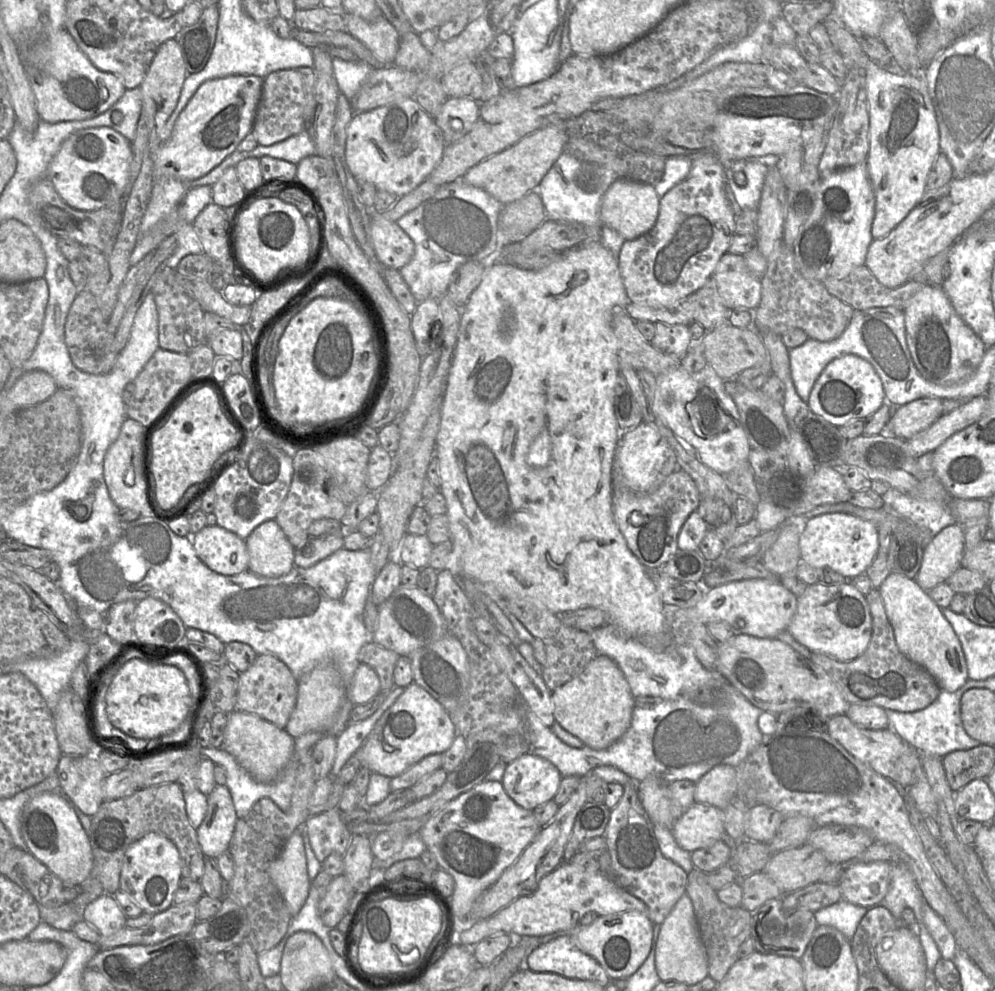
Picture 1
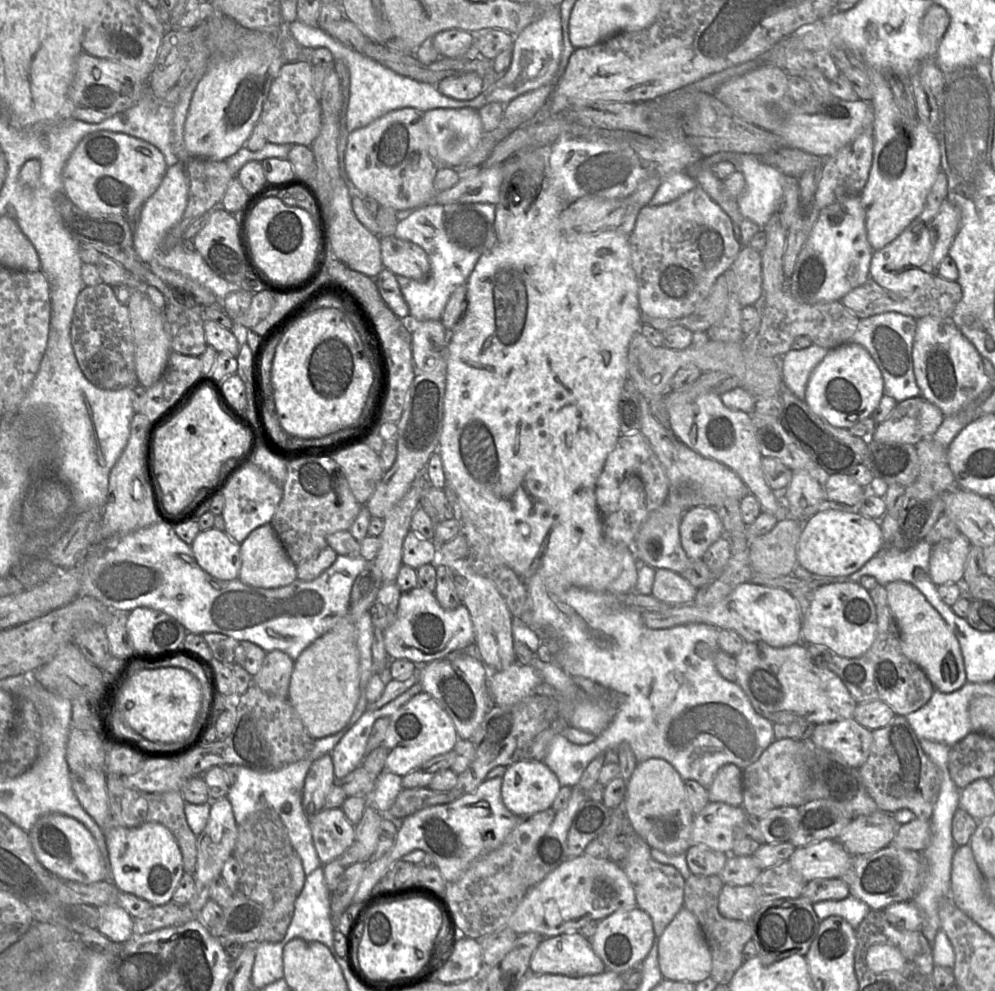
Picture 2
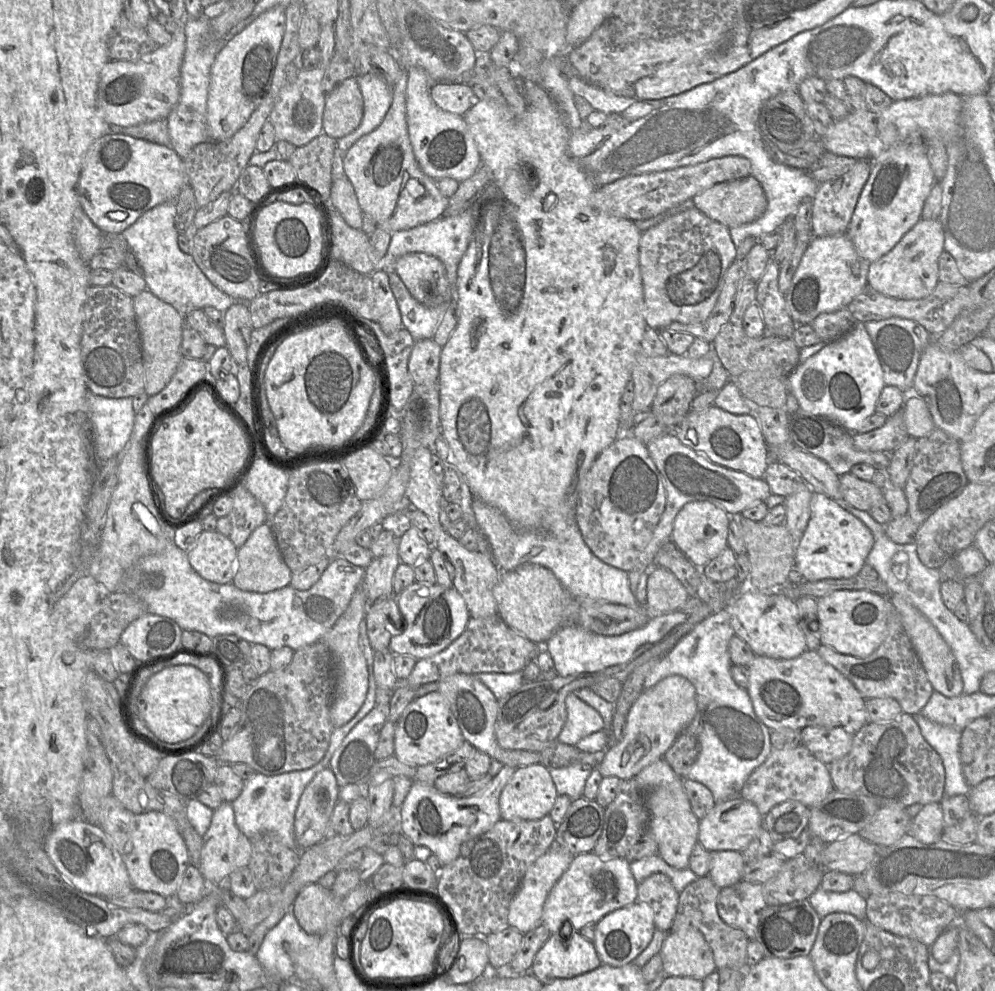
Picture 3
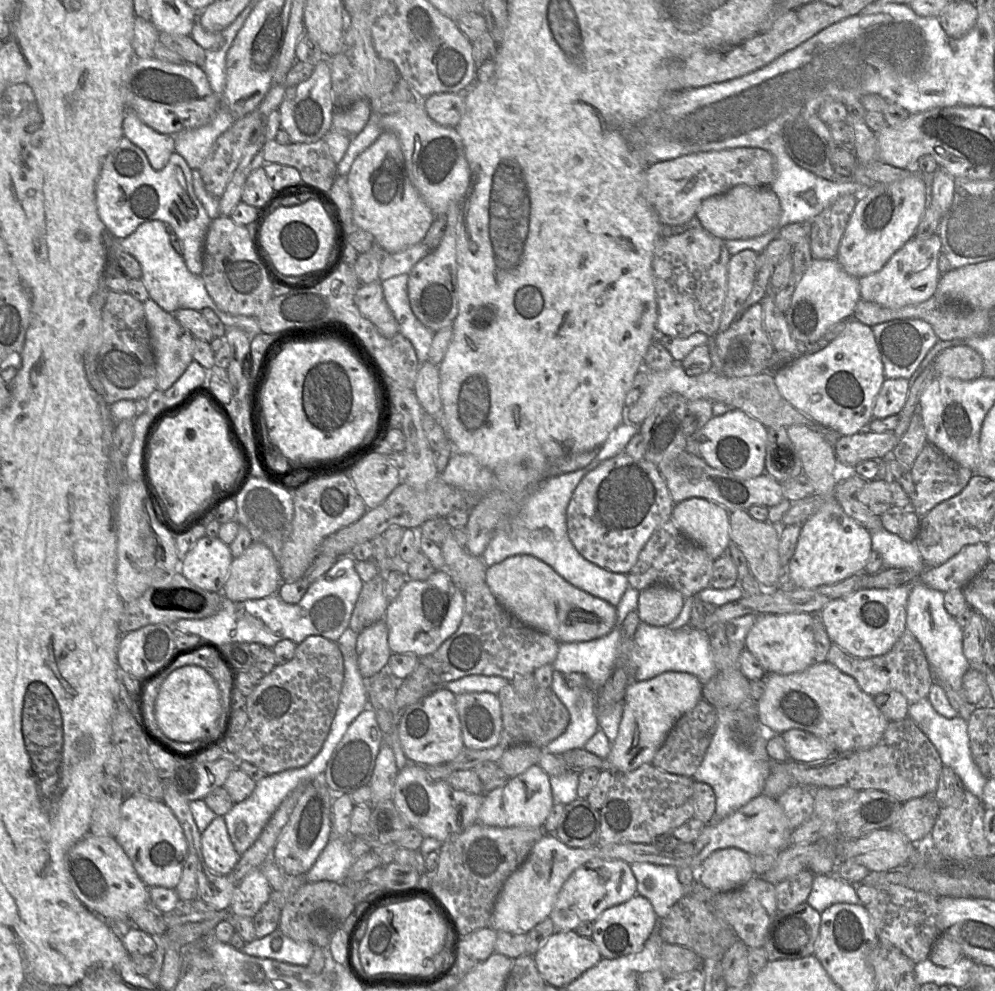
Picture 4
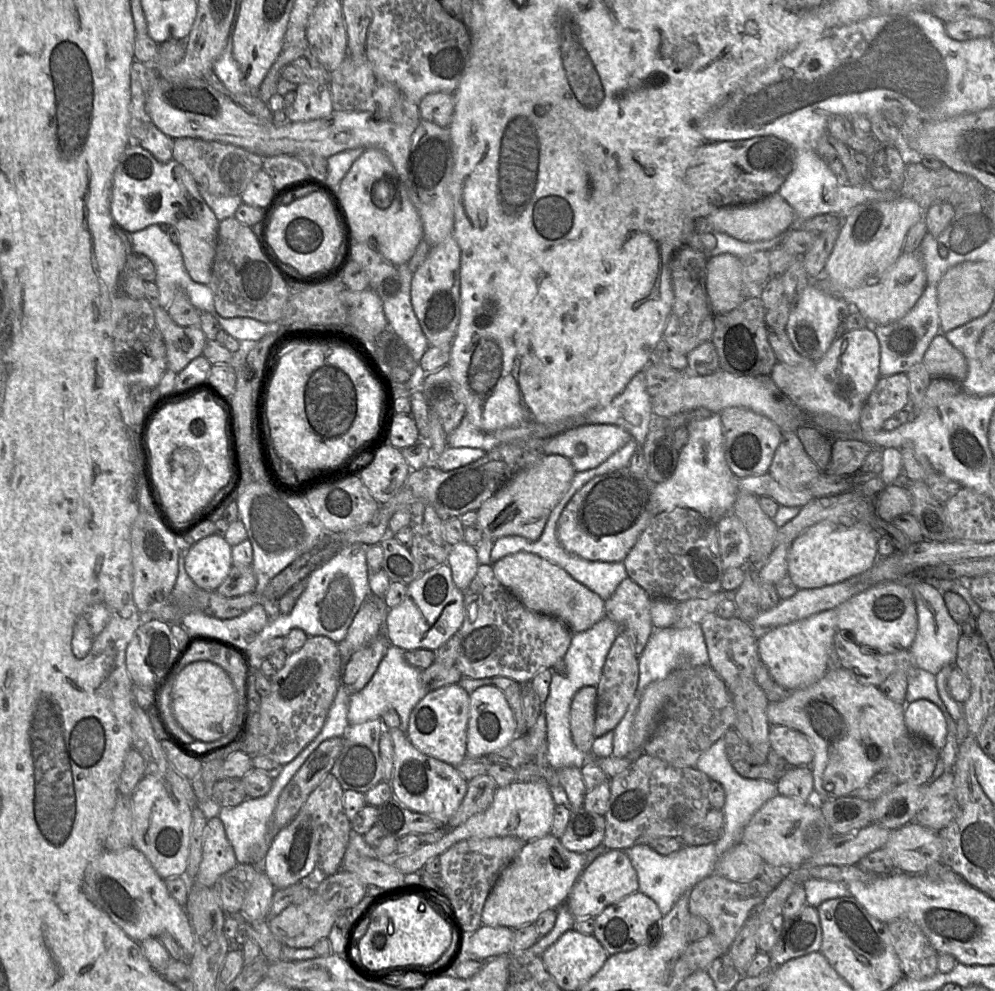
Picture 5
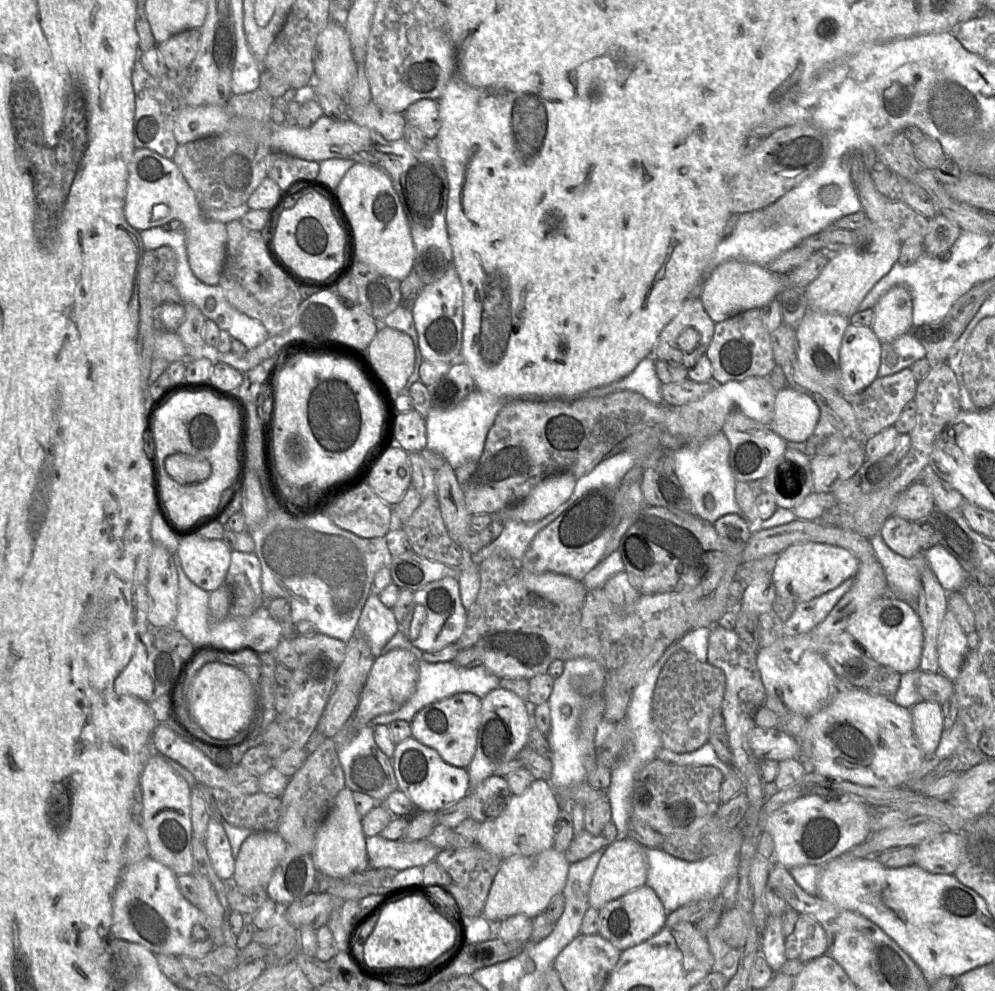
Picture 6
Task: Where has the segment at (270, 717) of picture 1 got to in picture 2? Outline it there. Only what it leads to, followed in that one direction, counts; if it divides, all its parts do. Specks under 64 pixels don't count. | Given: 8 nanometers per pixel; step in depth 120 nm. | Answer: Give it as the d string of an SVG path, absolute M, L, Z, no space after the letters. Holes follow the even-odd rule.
M283 651L268 652L260 671L253 676L253 683L268 694L288 698L294 664L295 661Z

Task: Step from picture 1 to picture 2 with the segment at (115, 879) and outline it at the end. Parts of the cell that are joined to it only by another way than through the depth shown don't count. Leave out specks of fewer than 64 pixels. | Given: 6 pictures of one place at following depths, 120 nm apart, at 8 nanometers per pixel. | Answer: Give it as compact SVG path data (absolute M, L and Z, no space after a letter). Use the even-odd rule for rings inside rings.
M106 773L106 775L111 826L134 828L149 822L156 822L164 825L173 834L179 846L182 855L184 872L193 874L197 863L197 836L192 832L186 820L184 812L184 806L186 802L183 799L181 793L178 791L169 791L164 793L147 793L129 785L125 785L121 776L129 775L114 775L113 773Z

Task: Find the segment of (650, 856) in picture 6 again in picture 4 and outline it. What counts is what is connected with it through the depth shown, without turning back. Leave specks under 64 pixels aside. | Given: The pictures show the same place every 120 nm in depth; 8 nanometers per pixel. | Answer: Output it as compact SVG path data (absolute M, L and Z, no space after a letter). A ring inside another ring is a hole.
M634 862L630 867L637 880L637 893L649 899L658 919L664 918L680 898L691 893L692 887L696 884L693 880L691 886L684 887L678 879L678 868L675 866Z

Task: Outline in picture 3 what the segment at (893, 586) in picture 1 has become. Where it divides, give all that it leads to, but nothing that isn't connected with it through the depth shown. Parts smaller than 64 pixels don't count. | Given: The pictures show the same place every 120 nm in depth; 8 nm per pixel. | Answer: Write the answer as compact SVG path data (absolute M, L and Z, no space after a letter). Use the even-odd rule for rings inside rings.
M890 594L889 599L901 616L904 628L922 663L933 690L945 697L957 697L963 693L963 682L957 661L934 625L909 600L901 594Z

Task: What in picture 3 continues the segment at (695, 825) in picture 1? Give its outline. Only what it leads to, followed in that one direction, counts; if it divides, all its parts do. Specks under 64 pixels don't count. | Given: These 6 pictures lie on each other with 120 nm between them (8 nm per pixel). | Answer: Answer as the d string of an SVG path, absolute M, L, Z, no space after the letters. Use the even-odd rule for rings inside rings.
M741 796L716 803L713 809L699 820L698 842L709 852L721 850L741 852L763 827L763 817L752 802L741 798Z

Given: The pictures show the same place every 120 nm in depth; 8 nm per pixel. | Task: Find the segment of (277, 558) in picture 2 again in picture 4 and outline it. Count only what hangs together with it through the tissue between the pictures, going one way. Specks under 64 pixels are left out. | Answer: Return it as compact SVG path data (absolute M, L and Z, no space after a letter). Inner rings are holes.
M253 542L241 556L233 559L222 593L231 601L261 599L277 594L281 583L279 563L272 551L262 543Z

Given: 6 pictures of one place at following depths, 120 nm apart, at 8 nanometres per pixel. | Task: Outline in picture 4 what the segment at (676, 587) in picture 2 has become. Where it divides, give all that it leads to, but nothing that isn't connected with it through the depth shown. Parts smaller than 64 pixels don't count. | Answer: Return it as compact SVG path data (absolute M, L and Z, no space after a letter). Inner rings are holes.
M655 584L639 592L639 618L653 626L668 626L678 617L685 601L680 591L665 584Z

